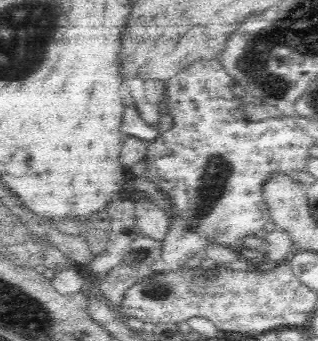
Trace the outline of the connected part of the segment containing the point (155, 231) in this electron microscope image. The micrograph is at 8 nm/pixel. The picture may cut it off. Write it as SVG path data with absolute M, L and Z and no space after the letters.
M147 200L135 202L135 226L139 235L162 241L170 226L170 216Z

